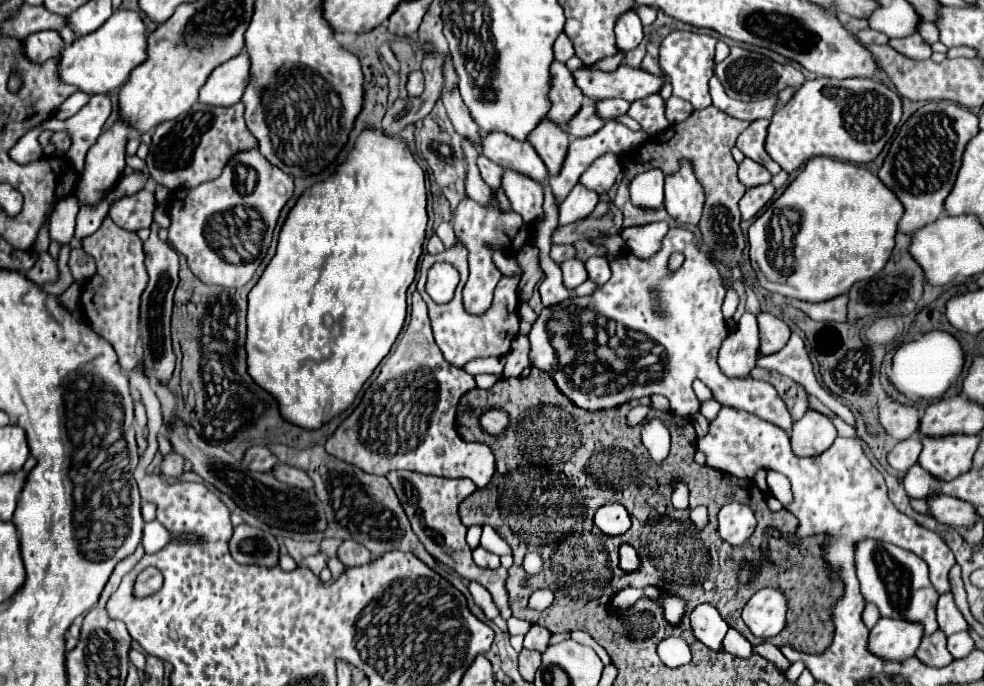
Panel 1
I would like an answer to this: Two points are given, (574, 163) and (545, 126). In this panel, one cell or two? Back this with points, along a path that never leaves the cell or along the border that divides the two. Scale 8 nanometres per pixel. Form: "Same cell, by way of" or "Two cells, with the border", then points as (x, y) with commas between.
Two cells, with the border (550, 175), (559, 174), (559, 172), (561, 171), (561, 168), (563, 167), (563, 162), (565, 161), (567, 155), (567, 150), (569, 149), (571, 138)

